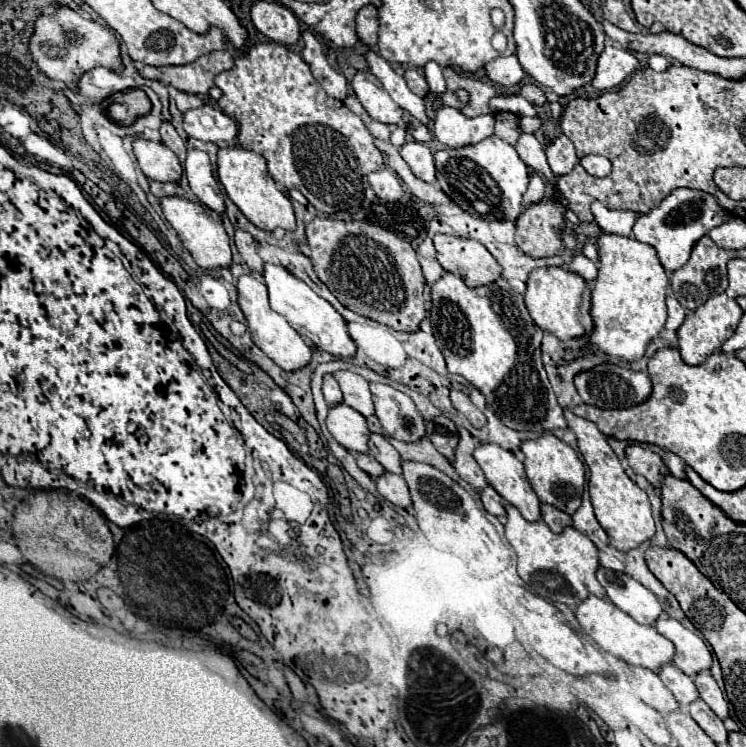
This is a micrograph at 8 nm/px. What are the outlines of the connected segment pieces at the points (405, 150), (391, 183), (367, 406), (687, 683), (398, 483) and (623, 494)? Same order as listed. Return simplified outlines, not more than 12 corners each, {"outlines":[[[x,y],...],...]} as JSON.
{"outlines":[[[409,140],[401,156],[417,178],[435,184],[435,160],[425,144]],[[387,168],[371,172],[369,184],[381,200],[397,202],[403,188]],[[349,370],[333,376],[343,402],[365,418],[375,412],[369,382]],[[673,664],[659,678],[681,706],[699,698],[693,680]],[[385,472],[375,486],[399,508],[411,506],[403,476]],[[565,410],[589,494],[617,550],[655,534],[647,492],[593,422]]]}

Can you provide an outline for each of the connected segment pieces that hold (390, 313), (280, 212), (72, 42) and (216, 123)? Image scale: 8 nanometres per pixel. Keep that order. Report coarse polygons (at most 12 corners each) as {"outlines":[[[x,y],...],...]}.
{"outlines":[[[311,220],[315,274],[345,308],[399,332],[427,316],[407,240]],[[217,154],[217,178],[261,230],[295,230],[291,200],[261,154]],[[67,6],[35,20],[29,52],[71,88],[95,66],[121,72],[111,28]],[[209,104],[183,114],[197,140],[233,142],[235,120]]]}

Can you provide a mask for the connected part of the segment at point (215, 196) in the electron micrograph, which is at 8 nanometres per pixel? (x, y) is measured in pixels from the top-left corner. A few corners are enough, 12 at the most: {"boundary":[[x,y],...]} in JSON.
{"boundary":[[189,150],[183,170],[207,208],[225,212],[209,156]]}

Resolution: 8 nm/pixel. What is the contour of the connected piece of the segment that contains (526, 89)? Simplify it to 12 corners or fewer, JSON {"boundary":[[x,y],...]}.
{"boundary":[[523,84],[517,94],[533,106],[547,104],[543,90]]}

